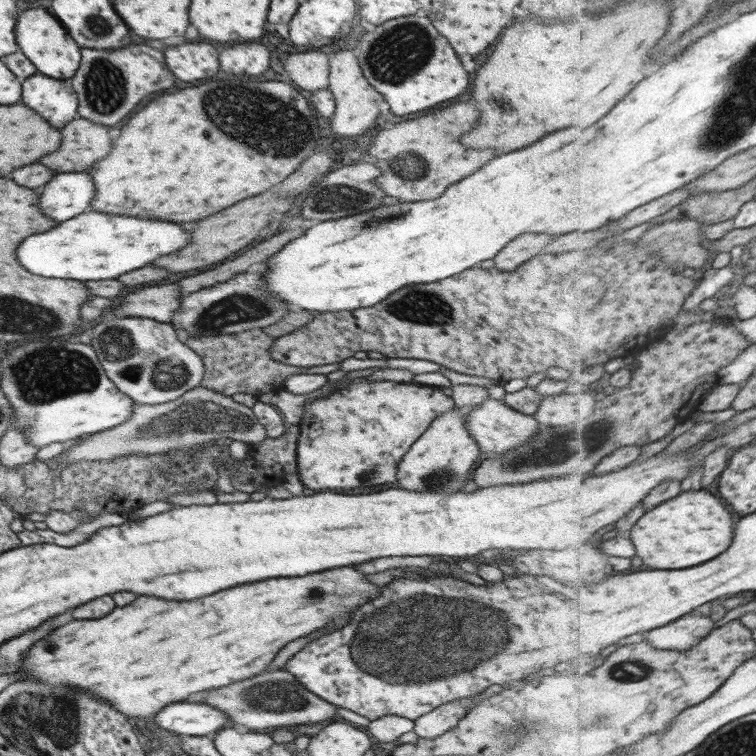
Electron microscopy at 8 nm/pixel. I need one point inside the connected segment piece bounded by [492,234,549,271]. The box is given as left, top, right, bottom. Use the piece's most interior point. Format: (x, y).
(520, 249)

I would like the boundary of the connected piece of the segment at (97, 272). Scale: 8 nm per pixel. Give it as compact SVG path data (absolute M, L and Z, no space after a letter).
M83 212L70 220L57 223L47 232L23 238L23 246L15 248L15 260L29 274L43 278L49 276L79 282L107 280L141 268L153 262L153 258L181 248L185 238L187 232L179 224Z

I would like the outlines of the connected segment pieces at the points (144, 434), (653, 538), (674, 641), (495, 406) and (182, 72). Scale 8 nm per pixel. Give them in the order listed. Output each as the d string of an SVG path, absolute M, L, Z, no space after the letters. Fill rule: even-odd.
M197 386L183 393L179 398L161 404L133 404L130 418L123 424L114 428L95 432L82 437L80 444L75 444L71 448L64 448L60 455L56 455L50 461L52 467L68 466L80 461L113 461L118 457L128 455L159 455L166 454L170 450L187 449L192 450L207 445L209 442L220 442L229 438L231 441L243 442L243 444L253 446L260 444L266 438L266 431L258 424L258 420L252 414L251 408L234 402L230 396L219 394L218 391L211 390L203 386Z
M699 489L682 492L673 500L647 512L631 530L631 540L643 562L655 570L683 570L709 562L729 550L735 540L735 518L721 498Z
M689 613L660 629L644 633L644 640L657 650L685 650L699 644L713 629L715 622L709 616Z
M485 399L477 405L467 408L462 426L469 438L475 442L478 450L487 456L498 456L511 448L516 448L532 438L539 428L531 415L525 415L505 406L501 400Z
M181 44L163 52L167 70L183 80L193 82L199 78L211 78L219 72L217 50L211 44Z

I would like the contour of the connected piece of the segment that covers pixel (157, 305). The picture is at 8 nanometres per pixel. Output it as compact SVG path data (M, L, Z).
M167 284L150 287L140 287L131 291L122 299L121 305L117 305L108 316L123 316L125 318L149 318L155 322L168 323L173 313L179 309L179 297L177 284Z

